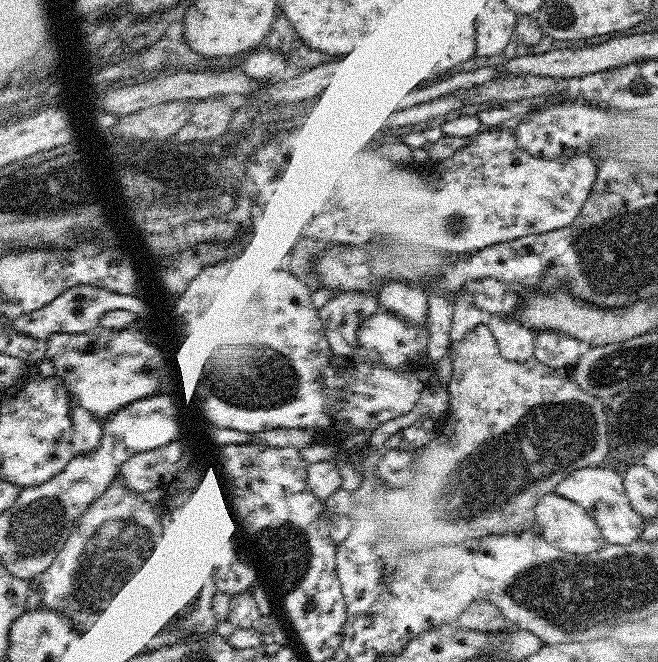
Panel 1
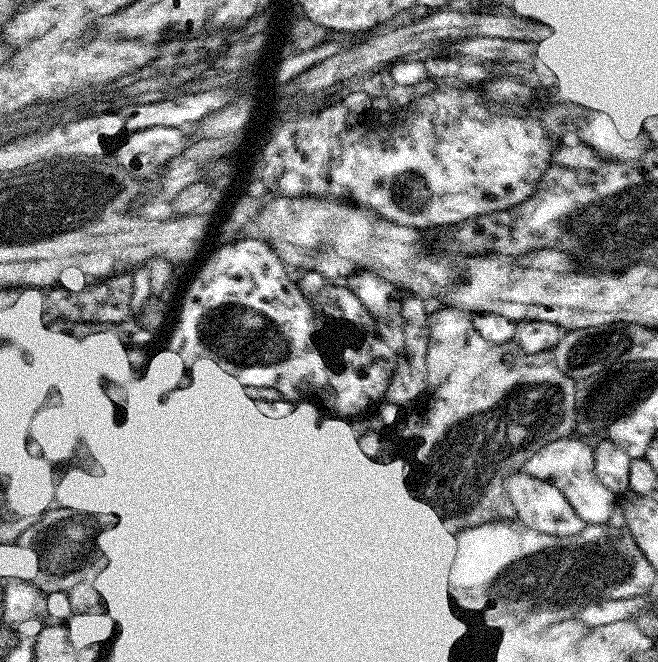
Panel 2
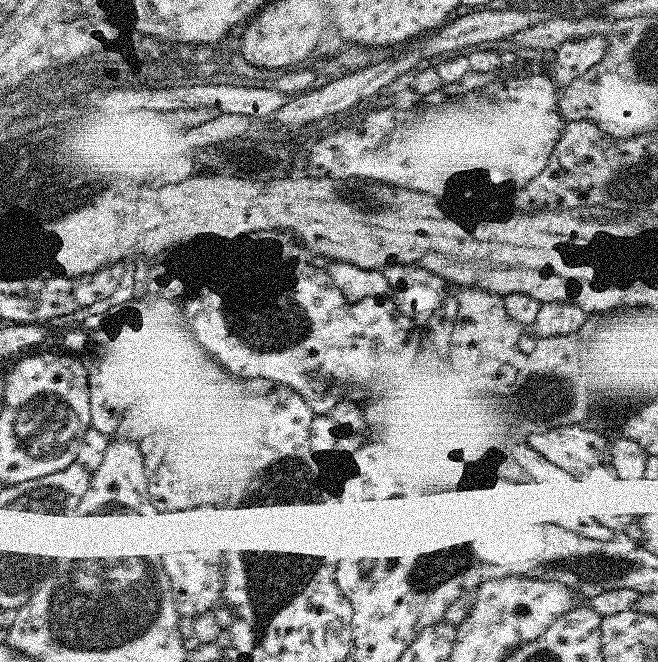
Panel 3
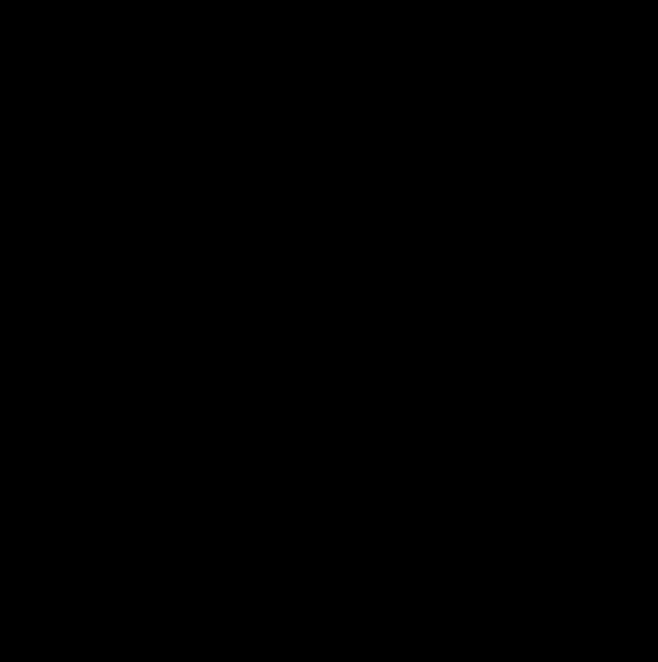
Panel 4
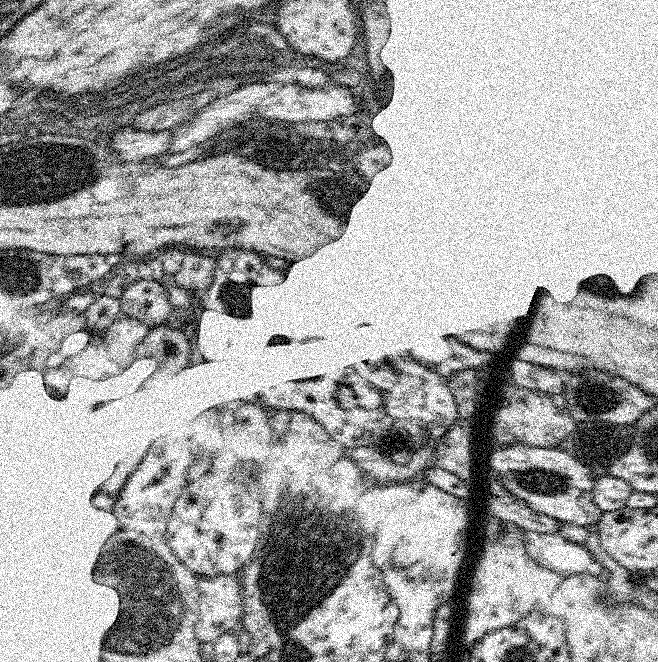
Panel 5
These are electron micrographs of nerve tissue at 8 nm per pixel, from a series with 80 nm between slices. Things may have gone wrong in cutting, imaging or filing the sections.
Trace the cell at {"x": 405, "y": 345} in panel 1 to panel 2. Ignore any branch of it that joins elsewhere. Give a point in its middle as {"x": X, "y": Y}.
{"x": 334, "y": 303}

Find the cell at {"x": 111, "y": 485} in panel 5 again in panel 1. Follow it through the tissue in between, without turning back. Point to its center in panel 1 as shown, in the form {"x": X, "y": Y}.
{"x": 111, "y": 369}

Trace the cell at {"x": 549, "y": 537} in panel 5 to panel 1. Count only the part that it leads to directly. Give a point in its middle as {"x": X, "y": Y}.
{"x": 395, "y": 591}

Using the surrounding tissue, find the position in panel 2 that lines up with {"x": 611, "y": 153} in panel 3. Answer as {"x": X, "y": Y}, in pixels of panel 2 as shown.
{"x": 601, "y": 184}

